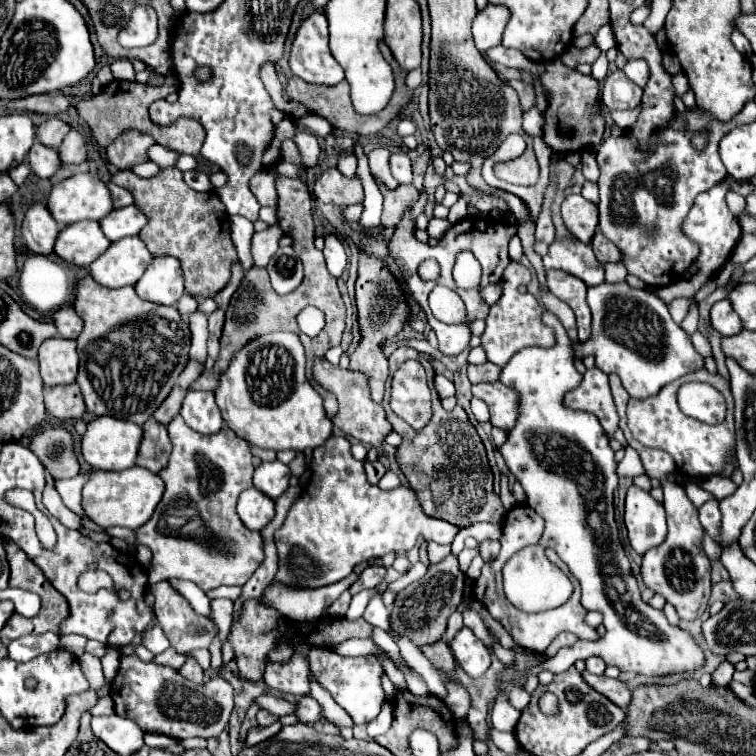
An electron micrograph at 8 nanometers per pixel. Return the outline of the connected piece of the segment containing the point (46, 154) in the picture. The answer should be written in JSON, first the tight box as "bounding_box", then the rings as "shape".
{"bounding_box":[27,143,61,179],"shape":[[[35,143],[31,147],[27,159],[29,159],[35,175],[41,179],[51,179],[57,173],[57,169],[61,167],[59,149],[49,149],[47,145],[41,145],[41,143]]]}

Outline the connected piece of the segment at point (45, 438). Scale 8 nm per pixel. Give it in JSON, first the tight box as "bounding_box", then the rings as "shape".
{"bounding_box":[29,427,81,481],"shape":[[[63,427],[35,433],[29,441],[29,449],[39,455],[39,461],[55,481],[75,477],[81,469],[73,449],[73,435]]]}

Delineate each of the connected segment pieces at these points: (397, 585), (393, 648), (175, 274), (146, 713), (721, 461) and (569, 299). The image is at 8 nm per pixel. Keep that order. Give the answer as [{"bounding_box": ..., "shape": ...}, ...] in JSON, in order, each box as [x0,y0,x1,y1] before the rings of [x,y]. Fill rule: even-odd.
[{"bounding_box":[388,561,428,593],"shape":[[[418,561],[407,571],[406,574],[404,574],[399,579],[391,583],[388,586],[388,590],[398,593],[402,589],[404,589],[407,585],[411,584],[414,581],[419,580],[420,578],[423,578],[427,572],[427,569],[428,569],[427,566]]]},{"bounding_box":[372,627,407,665],"shape":[[[374,627],[372,639],[375,641],[375,643],[377,643],[377,645],[389,653],[392,659],[401,659],[401,661],[403,661],[403,665],[407,665],[406,662],[401,658],[398,645],[388,633],[378,627]]]},{"bounding_box":[135,257,183,305],"shape":[[[153,257],[151,265],[135,285],[137,295],[151,303],[175,305],[183,295],[183,273],[175,257]]]},{"bounding_box":[113,641,233,739],"shape":[[[229,641],[223,645],[223,667],[207,683],[195,685],[173,671],[171,667],[153,665],[141,661],[137,655],[121,659],[121,669],[113,679],[115,713],[135,721],[145,733],[163,733],[173,739],[187,737],[217,737],[229,723],[233,709],[233,687],[223,677],[223,669],[233,659],[233,647]]]},{"bounding_box":[627,369,735,477],"shape":[[[697,369],[693,373],[687,373],[685,377],[679,377],[677,381],[665,385],[665,389],[661,389],[661,393],[649,397],[649,399],[629,399],[627,405],[627,419],[629,419],[629,429],[633,433],[633,437],[647,445],[647,447],[657,447],[667,451],[669,455],[673,455],[677,469],[683,471],[689,477],[707,477],[713,473],[721,473],[727,465],[727,457],[731,453],[735,453],[735,425],[733,425],[733,397],[731,397],[731,389],[729,389],[729,381],[723,379],[719,373],[709,373],[707,369]],[[689,381],[705,381],[713,387],[717,387],[725,399],[727,399],[727,417],[721,425],[707,425],[701,423],[693,417],[687,417],[679,411],[677,405],[677,389],[683,383]]]},{"bounding_box":[547,271,591,341],"shape":[[[547,271],[547,287],[553,295],[557,295],[561,301],[565,301],[575,317],[577,317],[577,337],[579,341],[587,341],[591,335],[591,311],[585,301],[587,285],[565,271]]]}]

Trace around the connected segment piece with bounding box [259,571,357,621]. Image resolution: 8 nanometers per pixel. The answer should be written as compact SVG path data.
M353 571L343 581L325 585L321 589L289 589L289 585L279 585L277 581L273 581L259 601L267 607L275 607L283 615L287 615L287 619L315 621L321 617L325 607L329 607L345 589L351 587L355 579L357 571Z

